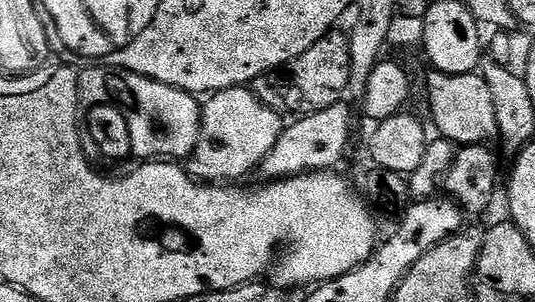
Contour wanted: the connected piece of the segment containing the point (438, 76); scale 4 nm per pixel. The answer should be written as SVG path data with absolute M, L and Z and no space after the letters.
M427 70L426 99L430 102L430 115L434 118L434 127L439 136L450 140L455 145L486 145L498 135L497 117L493 109L491 90L481 75L471 73L468 75L446 75L443 71Z

